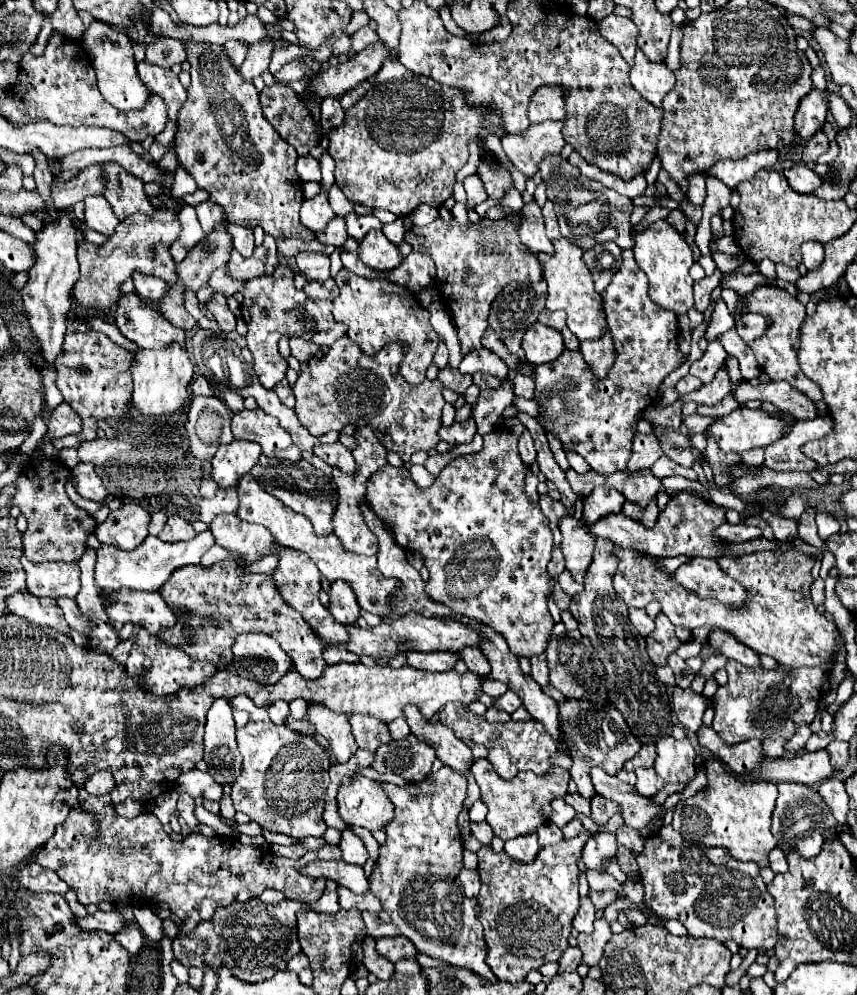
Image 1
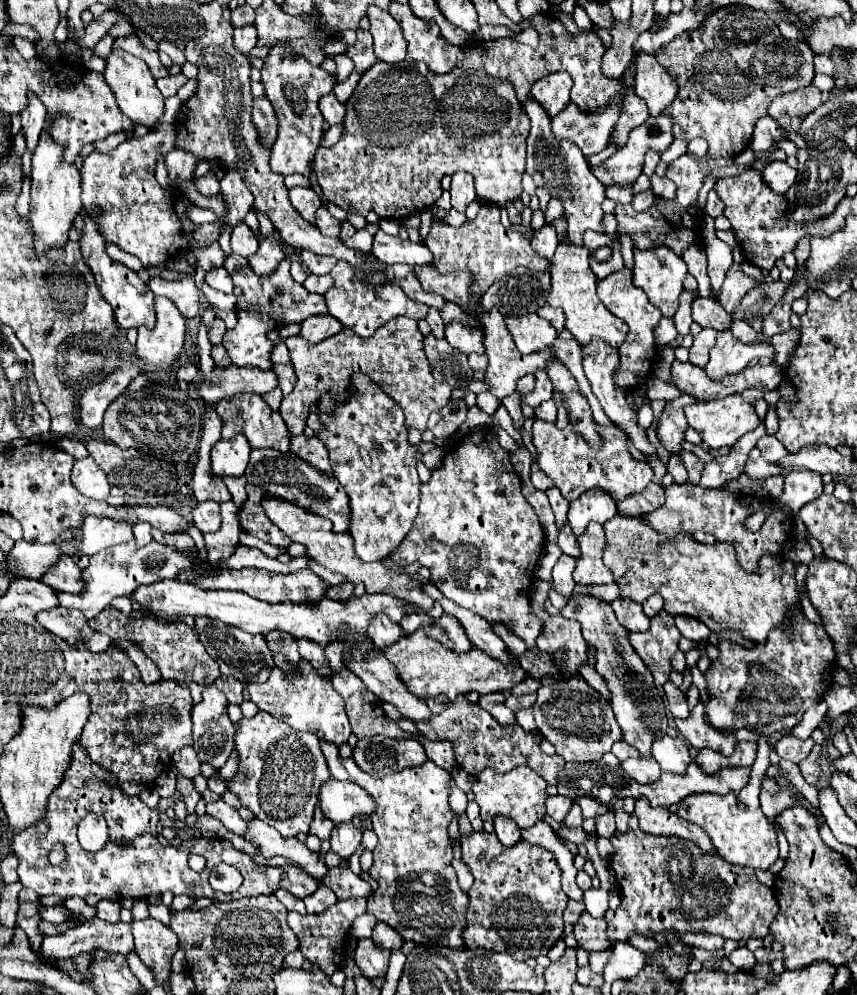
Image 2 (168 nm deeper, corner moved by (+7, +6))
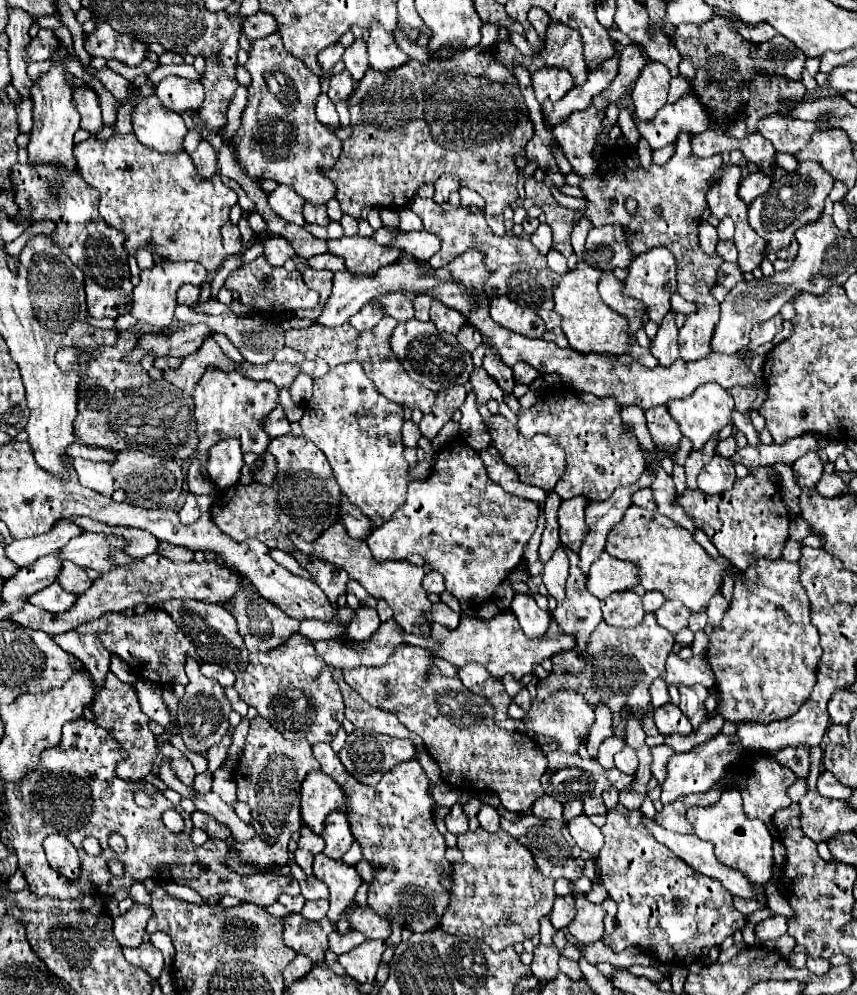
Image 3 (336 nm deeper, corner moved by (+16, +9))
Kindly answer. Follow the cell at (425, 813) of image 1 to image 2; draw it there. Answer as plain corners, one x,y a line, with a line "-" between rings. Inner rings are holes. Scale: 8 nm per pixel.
341,759
343,767
349,773
349,779
363,787
373,801
377,803
375,811
369,815
373,821
373,831
379,837
379,845
373,849
373,867
369,869
369,875
379,883
379,889
369,897
367,901
367,911
377,917
377,921
383,921
391,925
405,941
415,941
415,943
427,943
427,939
435,945
445,945
451,949
465,949
461,941
461,929
463,927
453,927
447,929
447,919
465,919
467,913
467,903
469,897
467,893
461,891
457,883
455,869
451,867
453,851
451,851
451,839
447,835
447,827
451,823
451,807
449,807
449,789
447,783
451,781
451,775
433,765
431,761
425,761
419,767
405,767
399,773
393,773
389,777
369,777
367,773
361,773
357,769
353,759

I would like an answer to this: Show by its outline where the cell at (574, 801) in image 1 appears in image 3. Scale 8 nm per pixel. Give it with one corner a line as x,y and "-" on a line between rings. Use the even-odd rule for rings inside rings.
594,796
594,798
586,798
584,800
584,814
586,816
592,816
592,814
604,814
606,808
604,808
604,802
602,798

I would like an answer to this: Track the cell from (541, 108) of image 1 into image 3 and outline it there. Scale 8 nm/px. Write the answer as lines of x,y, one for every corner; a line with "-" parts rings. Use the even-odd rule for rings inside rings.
542,68
532,74
532,88
536,100
544,104
546,100
556,102
574,86
574,80
568,70
564,68

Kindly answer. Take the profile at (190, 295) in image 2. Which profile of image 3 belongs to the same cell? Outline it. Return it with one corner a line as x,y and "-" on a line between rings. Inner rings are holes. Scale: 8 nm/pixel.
184,284
180,290
178,290
178,304
184,304
184,306
190,306
200,294
200,288
198,286
192,286
192,284

